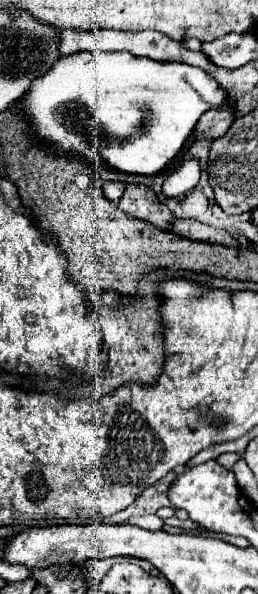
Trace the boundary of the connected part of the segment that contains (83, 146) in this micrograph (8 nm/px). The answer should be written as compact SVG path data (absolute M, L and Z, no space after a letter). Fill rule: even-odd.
M81 51L67 55L53 65L49 75L37 79L33 89L27 91L19 101L23 113L27 119L33 119L33 127L37 127L37 135L41 135L45 143L53 143L53 147L61 147L61 151L77 151L77 155L85 155L93 161L97 159L97 163L115 171L137 175L157 175L163 171L183 151L199 117L209 107L225 107L229 103L231 99L225 95L225 91L221 91L215 79L205 75L205 71L185 63L153 61L149 57L137 57L125 51ZM95 123L103 135L97 155Z

